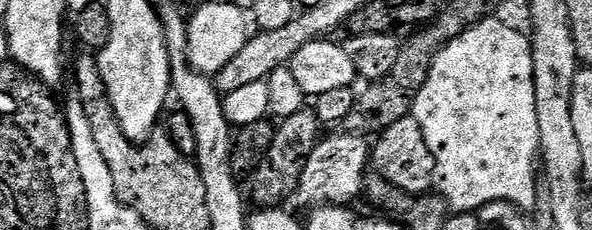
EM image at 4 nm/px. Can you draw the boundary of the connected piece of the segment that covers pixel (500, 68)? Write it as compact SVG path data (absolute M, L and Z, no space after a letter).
M496 16L486 17L454 41L447 42L434 55L425 86L413 98L411 115L423 127L423 139L427 139L431 155L435 155L436 192L457 213L474 213L484 205L498 203L516 205L522 211L537 207L541 140L535 111L531 41L526 34L524 37L519 30L497 20Z

